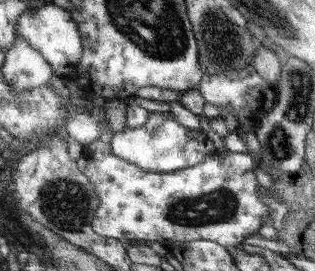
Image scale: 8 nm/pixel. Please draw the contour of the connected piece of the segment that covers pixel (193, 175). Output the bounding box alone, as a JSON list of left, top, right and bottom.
[77,139,271,250]

